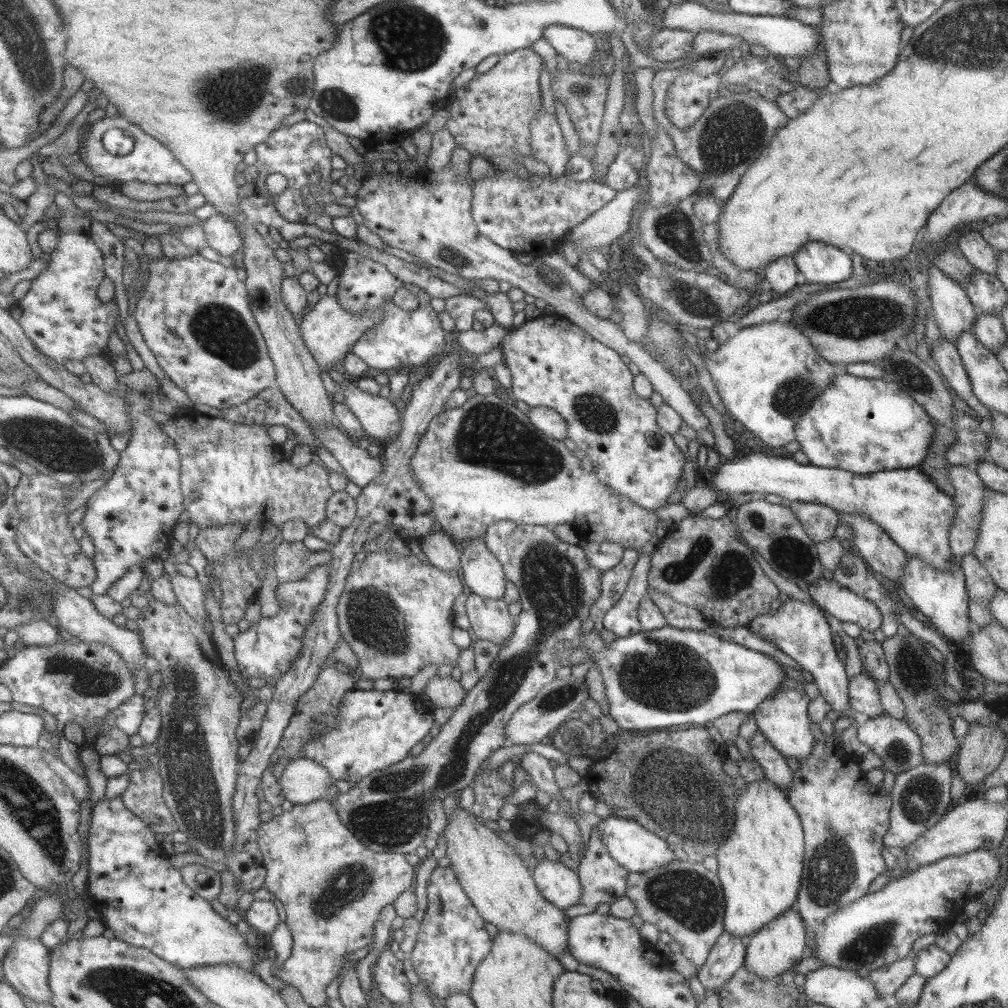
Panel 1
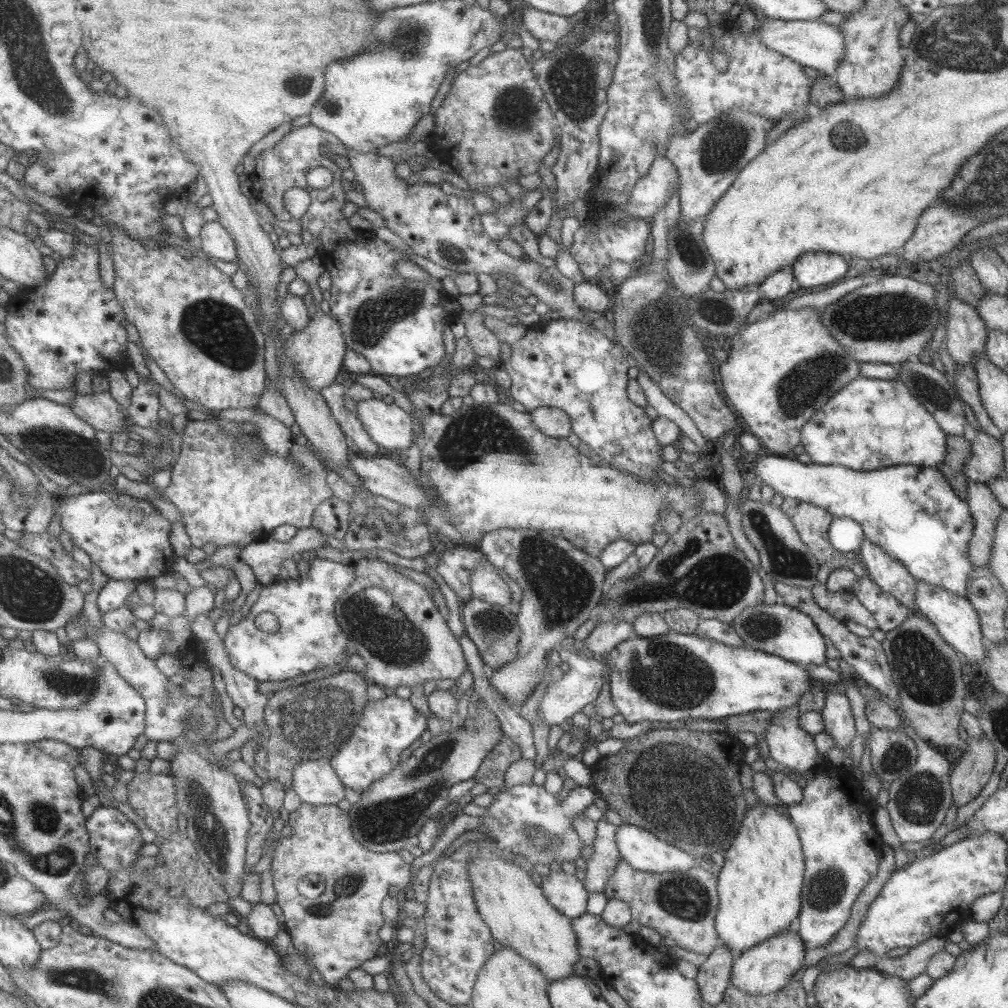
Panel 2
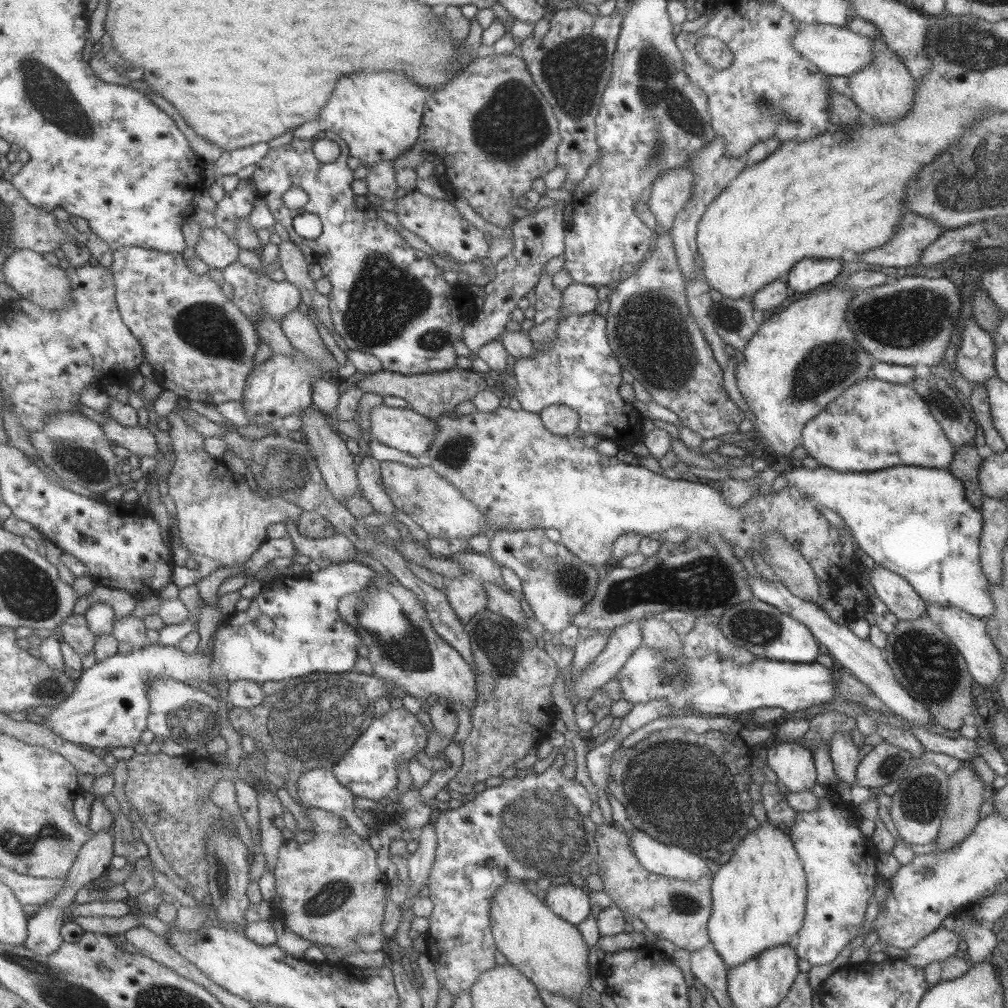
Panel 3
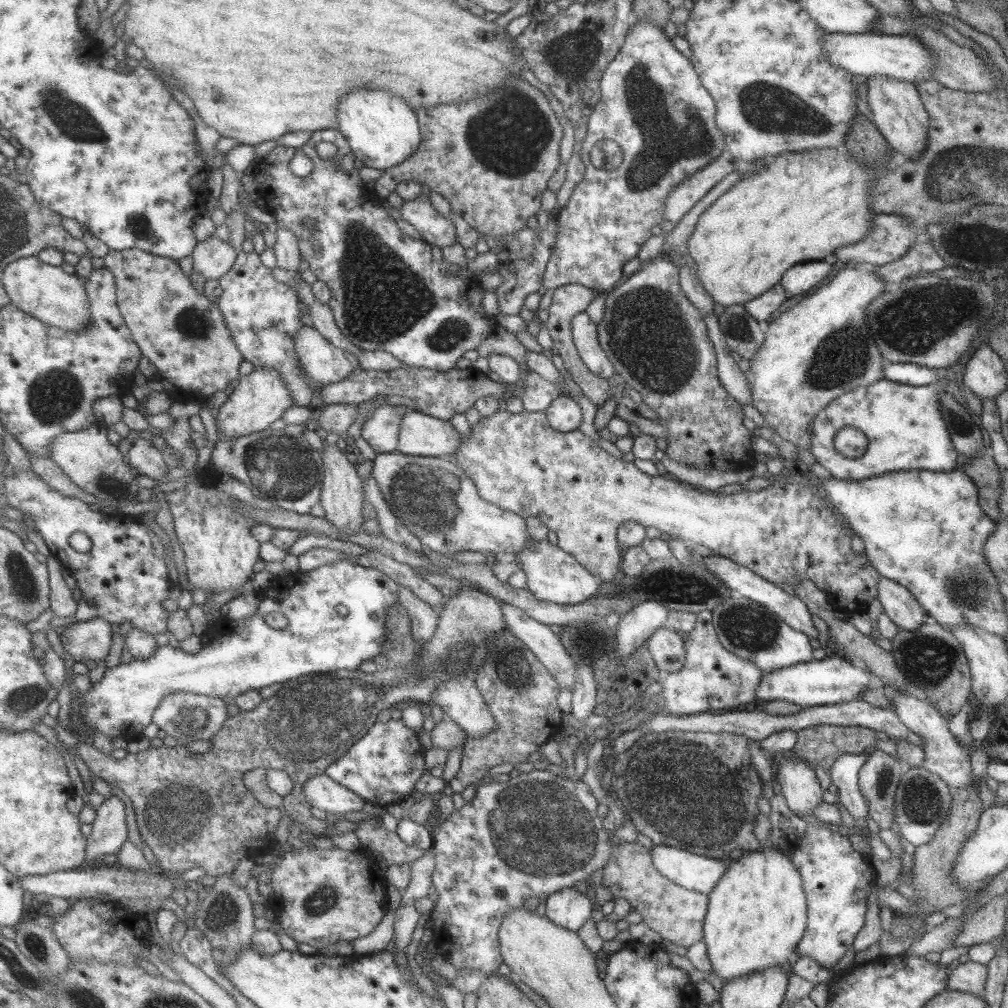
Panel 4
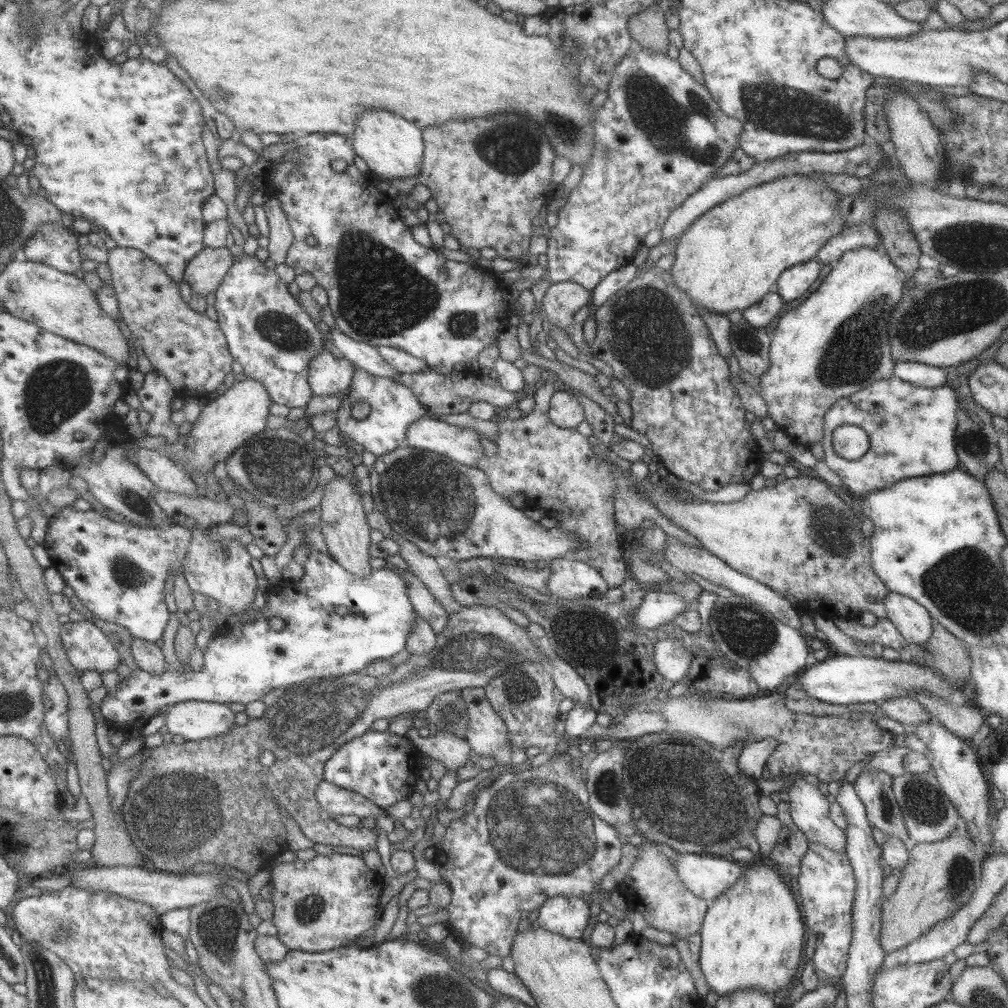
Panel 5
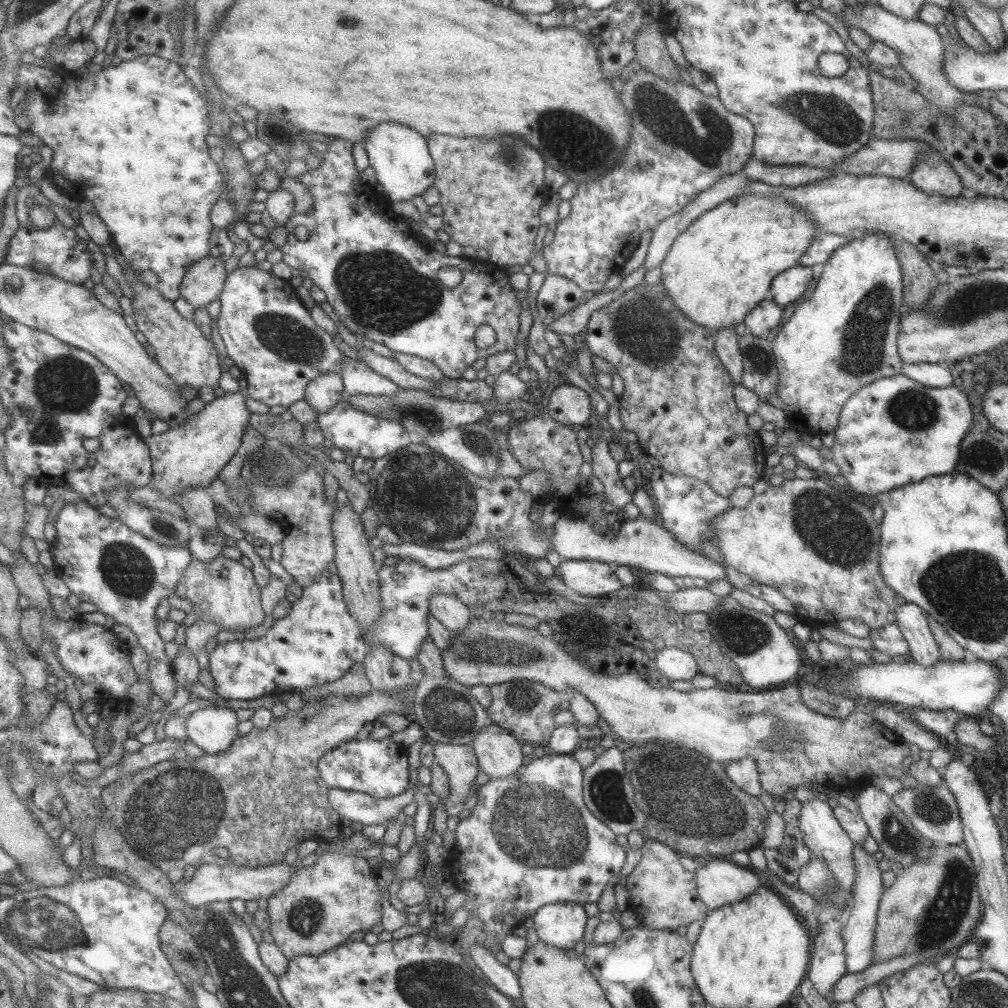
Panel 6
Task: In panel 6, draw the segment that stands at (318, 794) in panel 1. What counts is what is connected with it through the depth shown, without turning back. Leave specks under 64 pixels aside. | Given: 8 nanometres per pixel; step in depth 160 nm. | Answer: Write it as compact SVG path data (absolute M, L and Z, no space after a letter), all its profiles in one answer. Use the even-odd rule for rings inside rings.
M328 788L328 802L340 818L362 825L383 824L397 817L413 801L413 789L387 798L375 798L361 791Z

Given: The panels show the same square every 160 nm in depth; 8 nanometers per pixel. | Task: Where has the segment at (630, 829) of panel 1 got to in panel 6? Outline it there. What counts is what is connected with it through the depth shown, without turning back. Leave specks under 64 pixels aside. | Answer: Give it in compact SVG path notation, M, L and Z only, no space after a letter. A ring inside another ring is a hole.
M710 858L699 863L693 874L699 900L708 910L739 902L762 886L753 871L733 861Z

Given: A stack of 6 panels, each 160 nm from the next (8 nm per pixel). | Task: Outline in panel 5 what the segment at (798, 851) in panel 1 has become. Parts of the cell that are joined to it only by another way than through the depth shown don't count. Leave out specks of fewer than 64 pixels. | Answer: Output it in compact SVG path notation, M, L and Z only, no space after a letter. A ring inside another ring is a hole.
M771 866L745 867L738 881L706 908L697 960L708 990L718 997L750 988L780 998L795 983L805 928L793 895L778 874Z

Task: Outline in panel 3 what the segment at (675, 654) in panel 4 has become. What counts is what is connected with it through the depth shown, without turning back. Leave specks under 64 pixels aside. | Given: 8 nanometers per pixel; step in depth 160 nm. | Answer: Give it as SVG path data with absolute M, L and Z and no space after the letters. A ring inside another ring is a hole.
M647 616L641 623L642 645L653 650L679 650L682 641L678 634L659 618L659 616Z

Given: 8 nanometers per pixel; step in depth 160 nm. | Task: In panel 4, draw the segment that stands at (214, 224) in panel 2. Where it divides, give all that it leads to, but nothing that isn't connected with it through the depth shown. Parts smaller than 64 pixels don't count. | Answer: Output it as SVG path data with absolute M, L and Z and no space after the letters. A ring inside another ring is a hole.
M216 234L200 241L193 256L193 270L205 279L219 280L236 264L238 251Z

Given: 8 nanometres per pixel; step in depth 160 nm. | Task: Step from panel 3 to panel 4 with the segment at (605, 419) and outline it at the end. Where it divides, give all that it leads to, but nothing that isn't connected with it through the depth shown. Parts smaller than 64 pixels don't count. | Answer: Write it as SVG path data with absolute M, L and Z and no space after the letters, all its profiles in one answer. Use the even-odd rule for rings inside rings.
M585 311L573 316L570 330L573 344L585 366L599 378L606 380L615 376L612 364L597 342L597 324L591 322ZM529 370L523 377L525 389L523 390L523 394L521 394L520 400L522 408L525 411L532 413L545 411L554 398L565 394L565 392L560 390L558 384L547 382L536 372Z

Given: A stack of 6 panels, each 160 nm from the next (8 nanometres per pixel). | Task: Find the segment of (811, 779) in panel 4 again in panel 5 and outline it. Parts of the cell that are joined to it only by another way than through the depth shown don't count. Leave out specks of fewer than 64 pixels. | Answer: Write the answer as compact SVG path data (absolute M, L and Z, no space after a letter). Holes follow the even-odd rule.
M802 775L792 776L788 804L792 823L809 843L822 844L829 850L841 852L846 847L846 834L829 818L829 802L817 787L805 783Z

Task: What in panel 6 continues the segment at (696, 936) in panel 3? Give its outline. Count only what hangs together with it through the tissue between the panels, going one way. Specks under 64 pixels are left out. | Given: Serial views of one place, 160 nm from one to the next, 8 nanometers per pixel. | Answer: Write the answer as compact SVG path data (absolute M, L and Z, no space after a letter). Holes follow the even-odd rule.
M644 840L641 857L625 878L624 887L629 893L628 910L637 915L641 924L650 929L673 929L702 921L708 908L699 900L694 874L683 869L679 853L662 842Z

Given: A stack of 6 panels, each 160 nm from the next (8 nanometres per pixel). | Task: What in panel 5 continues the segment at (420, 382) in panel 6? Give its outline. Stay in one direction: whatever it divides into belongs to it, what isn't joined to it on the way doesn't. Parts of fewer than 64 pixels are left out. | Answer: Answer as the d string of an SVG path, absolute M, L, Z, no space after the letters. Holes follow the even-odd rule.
M337 328L329 331L327 340L331 342L332 350L339 357L347 359L358 369L383 378L393 379L400 375L399 371L393 369L378 355L376 347L364 342L357 342Z

